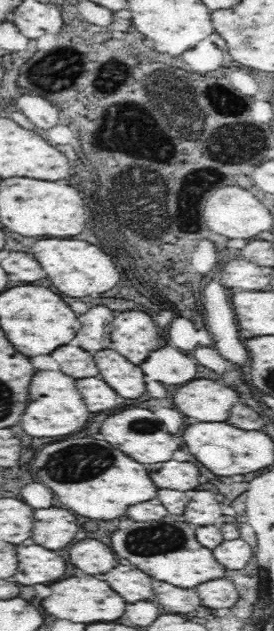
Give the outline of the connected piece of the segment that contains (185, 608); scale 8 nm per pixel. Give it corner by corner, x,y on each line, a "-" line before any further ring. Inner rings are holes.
153,580
153,590
155,590
155,602
161,604
161,608
171,614
187,614
203,604
197,588
187,590

